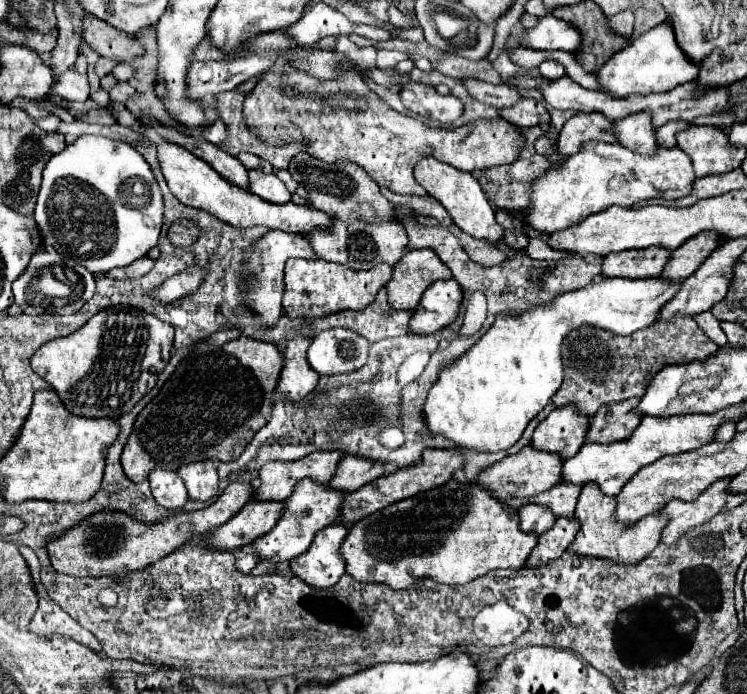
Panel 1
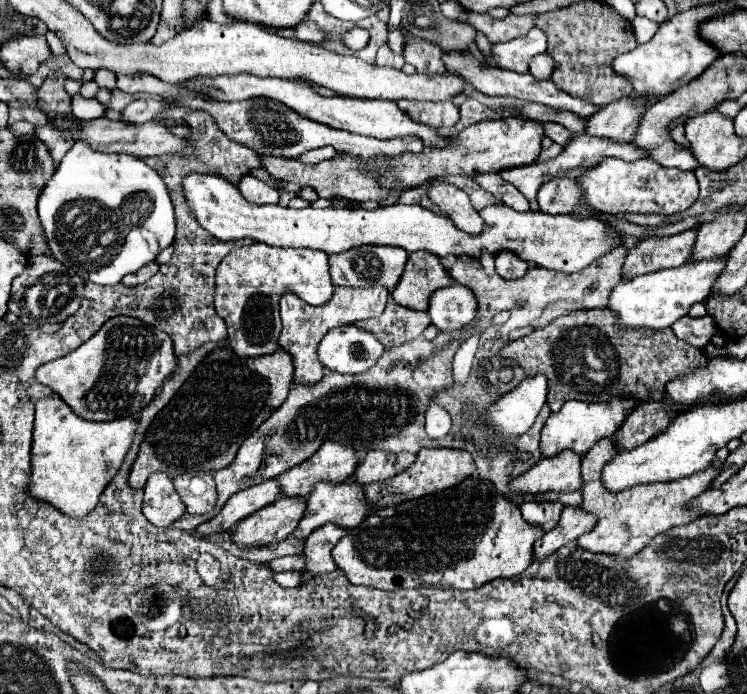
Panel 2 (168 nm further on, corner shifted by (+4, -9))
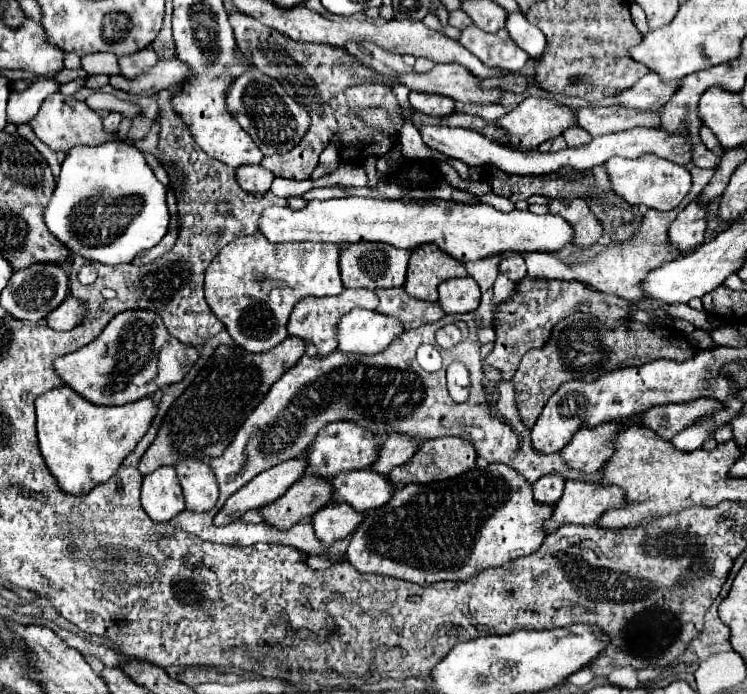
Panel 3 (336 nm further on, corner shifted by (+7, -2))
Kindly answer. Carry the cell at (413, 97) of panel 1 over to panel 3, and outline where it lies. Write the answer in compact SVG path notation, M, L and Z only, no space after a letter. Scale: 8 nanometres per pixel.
M410 93L410 105L414 111L430 117L448 117L454 113L454 101L450 97L438 97L432 93Z

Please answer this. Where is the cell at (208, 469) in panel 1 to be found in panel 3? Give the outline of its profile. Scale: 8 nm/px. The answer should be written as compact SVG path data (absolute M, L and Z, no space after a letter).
M186 459L174 465L184 491L188 511L208 511L218 499L218 483L214 471L200 459Z

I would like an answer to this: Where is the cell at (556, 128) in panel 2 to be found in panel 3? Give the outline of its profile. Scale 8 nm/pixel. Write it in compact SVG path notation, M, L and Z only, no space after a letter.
M578 125L568 127L568 129L562 133L562 137L566 139L566 143L568 143L570 147L574 147L574 145L582 145L582 143L590 141L590 135L588 135L584 129L578 129Z

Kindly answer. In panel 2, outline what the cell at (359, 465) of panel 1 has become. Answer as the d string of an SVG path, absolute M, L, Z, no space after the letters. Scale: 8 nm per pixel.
M369 450L367 456L359 462L353 480L357 484L363 484L365 486L365 484L371 484L371 482L393 478L397 474L395 462L397 462L397 456L393 452Z

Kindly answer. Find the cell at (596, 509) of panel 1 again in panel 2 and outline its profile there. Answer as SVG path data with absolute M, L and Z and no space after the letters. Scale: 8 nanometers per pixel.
M605 438L599 440L585 456L583 456L583 464L581 464L581 472L583 472L583 504L581 508L585 512L593 512L599 516L597 526L583 534L577 544L589 552L603 552L603 554L613 554L613 556L623 556L623 558L631 558L635 556L639 550L645 548L645 544L661 534L667 532L673 526L681 526L687 524L691 520L697 518L697 512L685 512L685 504L689 504L689 500L697 498L701 492L705 492L711 482L715 480L715 476L719 476L719 468L709 466L701 472L695 472L693 476L685 476L681 480L673 480L673 482L657 482L657 484L641 484L641 486L633 486L629 490L621 490L621 492L609 492L603 484L601 484L601 468L605 464L609 464L609 460L613 456L617 456L619 448L613 448L613 438Z

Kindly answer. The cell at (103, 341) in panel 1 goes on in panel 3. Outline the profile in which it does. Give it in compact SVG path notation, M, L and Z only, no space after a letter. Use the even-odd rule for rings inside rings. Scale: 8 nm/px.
M122 311L86 347L54 361L58 377L80 397L94 405L126 405L152 395L164 385L182 381L198 359L198 349L174 339L162 319L152 311ZM166 345L166 367L160 365L160 351Z

